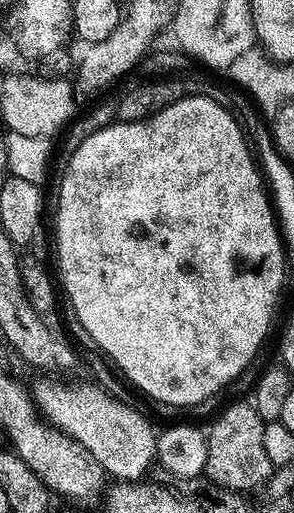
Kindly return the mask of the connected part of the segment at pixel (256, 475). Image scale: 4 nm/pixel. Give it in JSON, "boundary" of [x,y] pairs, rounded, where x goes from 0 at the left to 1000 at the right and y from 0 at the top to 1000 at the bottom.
{"boundary":[[[857,786],[793,788],[738,811],[738,821],[704,834],[704,901],[694,926],[724,943],[810,963],[847,963],[857,951],[901,943],[935,920],[922,893],[895,869],[905,821],[881,815]]]}

